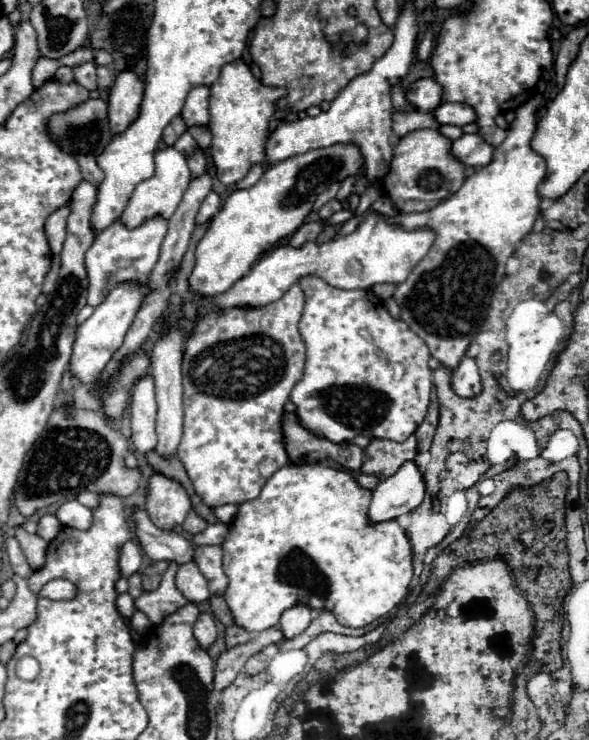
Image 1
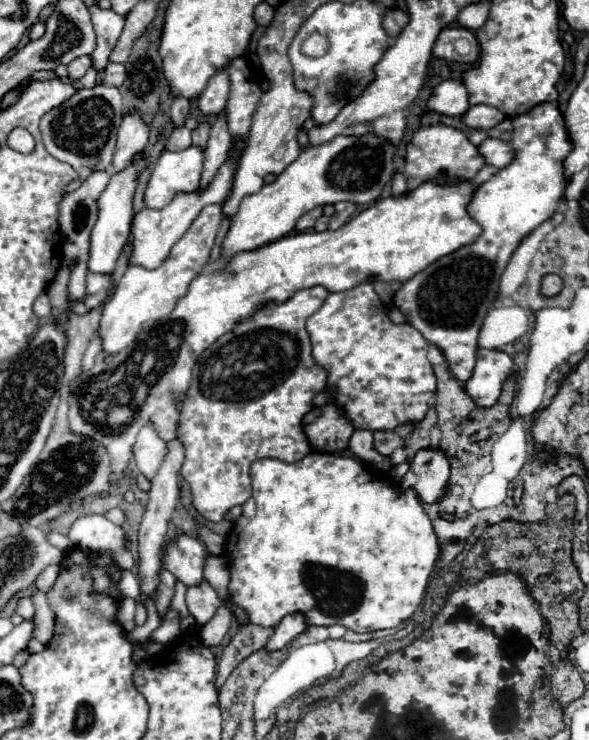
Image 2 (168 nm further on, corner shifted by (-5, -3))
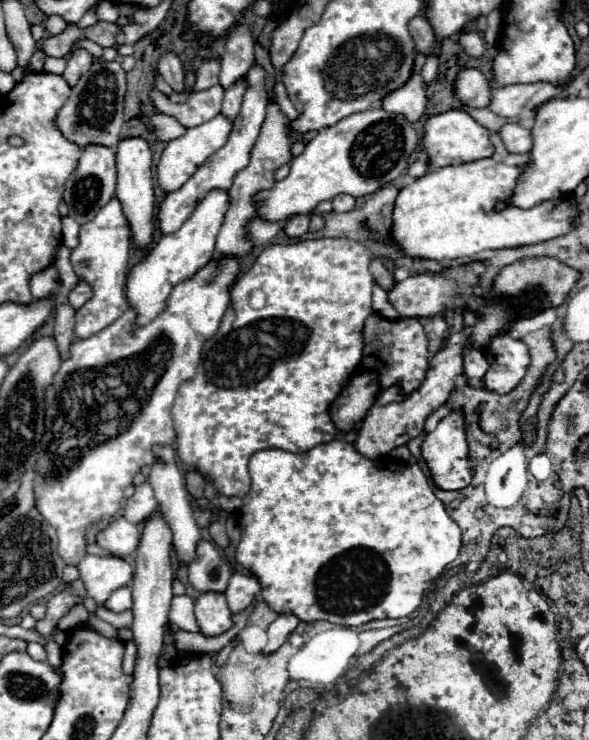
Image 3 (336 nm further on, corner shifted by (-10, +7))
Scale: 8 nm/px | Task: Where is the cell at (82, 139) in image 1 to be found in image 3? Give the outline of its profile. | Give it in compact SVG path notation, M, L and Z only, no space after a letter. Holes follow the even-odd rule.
M96 60L72 88L70 98L66 100L56 118L58 128L68 140L80 146L102 144L108 148L116 148L116 144L120 142L120 128L124 124L122 116L124 92L126 92L126 72L122 70L122 66L118 62Z

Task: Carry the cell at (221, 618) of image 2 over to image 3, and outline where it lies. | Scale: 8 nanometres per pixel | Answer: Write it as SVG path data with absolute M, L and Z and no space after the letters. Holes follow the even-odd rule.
M234 574L230 578L228 590L226 590L226 600L230 606L230 612L242 612L244 608L248 608L254 598L260 592L260 582L256 574Z

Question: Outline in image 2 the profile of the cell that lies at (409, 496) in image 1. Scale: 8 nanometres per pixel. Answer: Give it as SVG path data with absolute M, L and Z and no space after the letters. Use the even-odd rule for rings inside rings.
M419 450L411 460L409 472L401 478L399 490L413 488L423 502L437 502L445 494L449 480L447 456L439 450Z

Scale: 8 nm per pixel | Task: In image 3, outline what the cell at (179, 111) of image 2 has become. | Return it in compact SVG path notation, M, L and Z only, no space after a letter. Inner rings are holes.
M166 52L158 60L158 68L160 68L160 74L164 76L164 80L174 90L180 92L182 86L184 86L184 66L182 66L182 60L174 52Z

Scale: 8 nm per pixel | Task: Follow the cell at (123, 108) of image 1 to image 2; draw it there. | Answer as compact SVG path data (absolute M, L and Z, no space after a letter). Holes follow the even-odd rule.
M131 110L123 116L117 132L117 148L113 156L115 170L123 170L131 164L131 156L143 152L149 140L149 126L137 110Z

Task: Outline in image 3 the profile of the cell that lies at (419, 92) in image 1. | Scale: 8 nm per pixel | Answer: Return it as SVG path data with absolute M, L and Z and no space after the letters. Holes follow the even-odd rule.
M462 70L456 80L456 96L470 108L486 108L492 100L492 86L480 70Z

